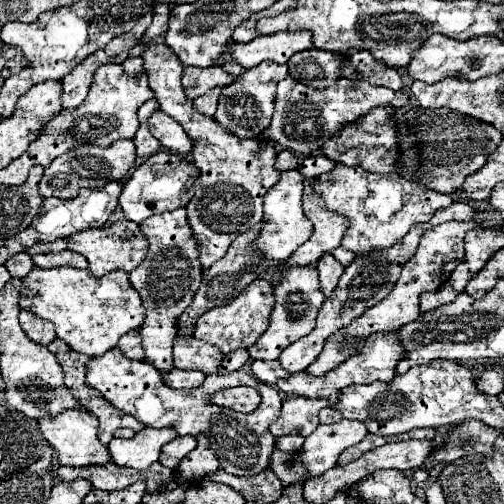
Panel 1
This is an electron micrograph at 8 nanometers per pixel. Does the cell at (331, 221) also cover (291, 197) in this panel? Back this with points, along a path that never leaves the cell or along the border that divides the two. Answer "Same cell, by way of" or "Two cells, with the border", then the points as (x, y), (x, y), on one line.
Two cells, with the border (288, 259), (299, 246), (302, 246), (311, 238), (314, 230), (313, 223), (305, 216), (302, 207), (304, 192), (302, 179), (304, 177)

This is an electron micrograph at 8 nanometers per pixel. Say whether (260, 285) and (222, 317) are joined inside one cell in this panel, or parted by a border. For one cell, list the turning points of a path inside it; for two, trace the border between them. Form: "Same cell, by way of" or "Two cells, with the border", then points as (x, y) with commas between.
Same cell, by way of (242, 302)

